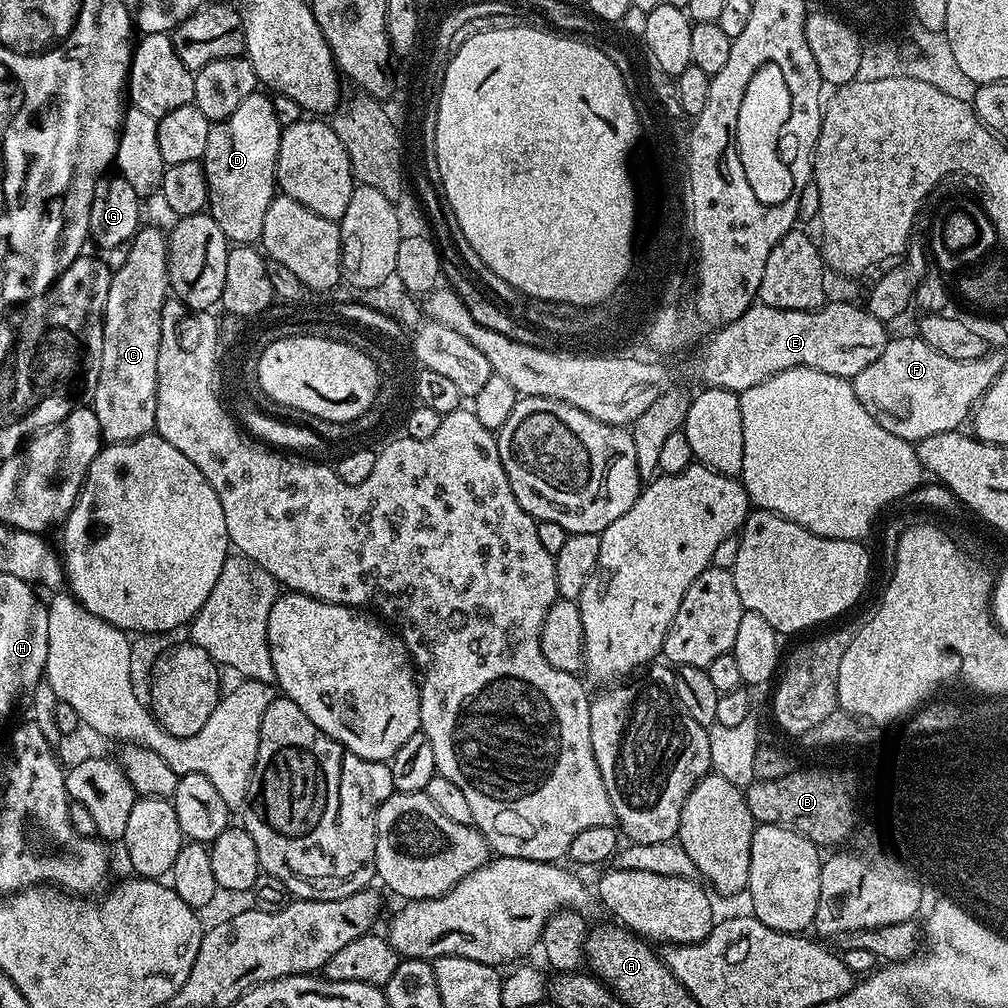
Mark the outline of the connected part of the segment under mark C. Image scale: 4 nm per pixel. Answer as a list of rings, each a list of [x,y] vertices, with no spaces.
[[[141,227],[130,241],[126,262],[112,273],[110,294],[106,294],[102,330],[102,370],[90,401],[98,418],[100,435],[107,443],[121,444],[149,435],[156,426],[158,398],[158,346],[162,338],[162,306],[170,299],[168,282],[168,237],[165,229]]]

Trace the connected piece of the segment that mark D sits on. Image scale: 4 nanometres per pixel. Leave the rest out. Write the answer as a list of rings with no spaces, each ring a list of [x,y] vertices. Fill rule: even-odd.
[[[257,90],[239,104],[234,114],[215,121],[210,138],[206,138],[202,163],[208,183],[207,211],[233,245],[255,245],[263,237],[266,210],[270,210],[270,202],[278,192],[276,167],[281,131],[272,96]]]

